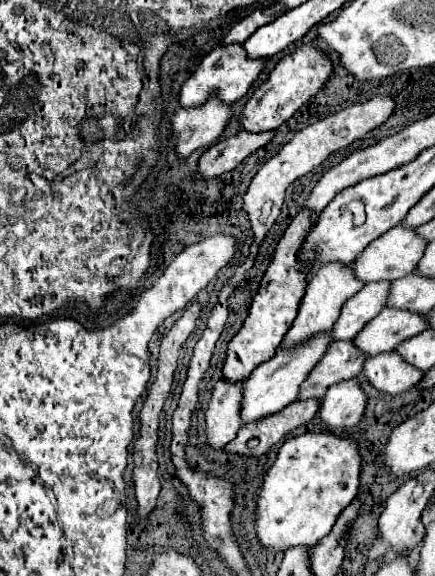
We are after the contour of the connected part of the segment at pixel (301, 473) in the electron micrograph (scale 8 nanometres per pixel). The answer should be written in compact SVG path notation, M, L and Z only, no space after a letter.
M313 431L287 439L279 447L277 461L267 471L257 497L257 535L261 545L269 551L285 551L295 545L313 547L357 497L359 483L361 455L355 439Z

